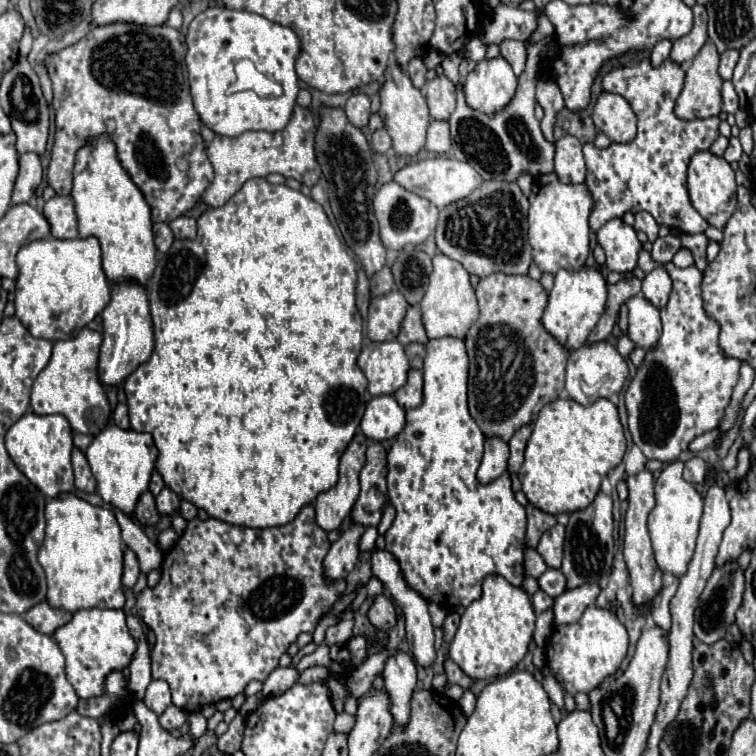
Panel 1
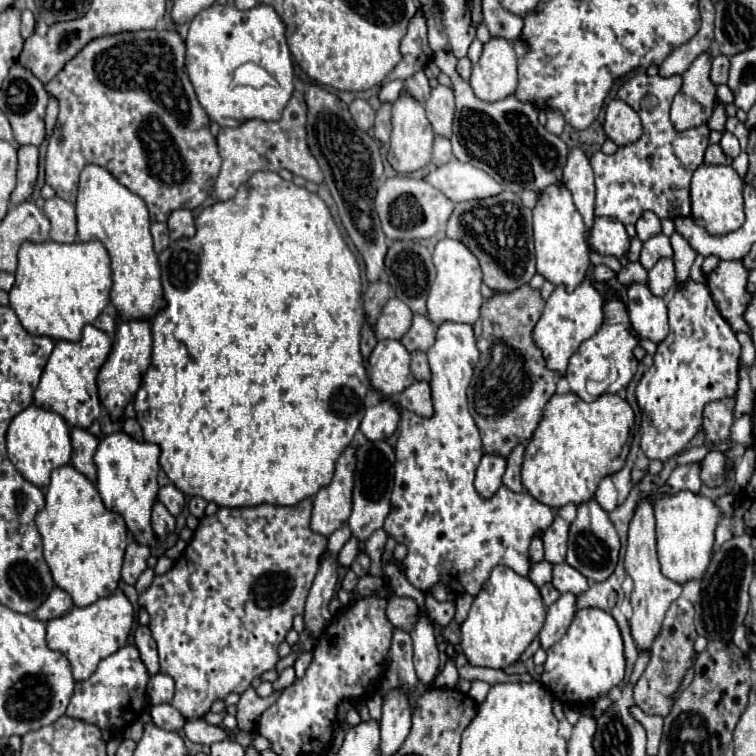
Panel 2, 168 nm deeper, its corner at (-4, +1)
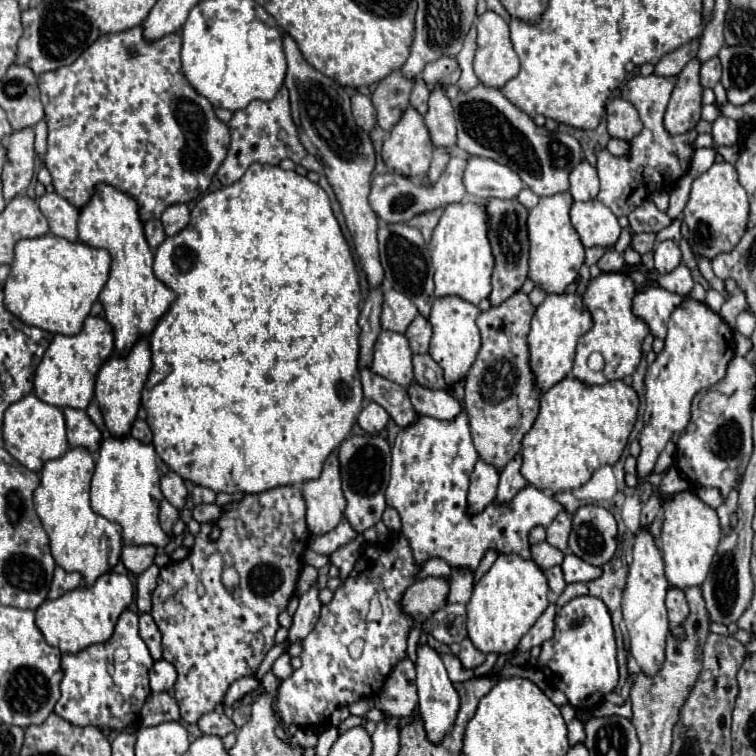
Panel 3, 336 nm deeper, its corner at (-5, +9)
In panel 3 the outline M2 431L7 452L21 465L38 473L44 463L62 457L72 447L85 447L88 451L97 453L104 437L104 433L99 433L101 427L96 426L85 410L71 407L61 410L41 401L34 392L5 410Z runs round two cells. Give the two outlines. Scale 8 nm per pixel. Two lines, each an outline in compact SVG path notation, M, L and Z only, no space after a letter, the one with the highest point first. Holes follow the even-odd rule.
M34 392L5 410L2 431L7 452L21 465L38 473L41 472L44 463L62 457L70 449L63 410L41 401Z
M64 407L62 410L70 448L85 447L88 451L97 453L104 437L104 433L99 433L101 427L96 426L83 409Z

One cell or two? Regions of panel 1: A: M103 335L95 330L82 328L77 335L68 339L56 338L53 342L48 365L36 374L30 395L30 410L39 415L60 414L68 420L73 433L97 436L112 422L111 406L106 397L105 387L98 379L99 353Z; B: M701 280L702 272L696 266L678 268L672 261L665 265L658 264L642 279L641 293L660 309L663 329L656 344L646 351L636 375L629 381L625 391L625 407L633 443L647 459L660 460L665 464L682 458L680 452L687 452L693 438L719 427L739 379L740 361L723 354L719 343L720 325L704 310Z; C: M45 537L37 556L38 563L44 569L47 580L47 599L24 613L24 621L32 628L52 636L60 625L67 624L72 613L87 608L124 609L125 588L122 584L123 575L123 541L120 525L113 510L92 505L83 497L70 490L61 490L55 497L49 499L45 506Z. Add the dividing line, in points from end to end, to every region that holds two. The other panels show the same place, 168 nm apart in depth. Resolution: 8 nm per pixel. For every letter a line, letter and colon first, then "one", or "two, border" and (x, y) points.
A: one
B: two, border (664, 265), (663, 267), (671, 280), (672, 286), (667, 301), (661, 309)
C: two, border (47, 599), (50, 604), (56, 607), (63, 607), (71, 613)

